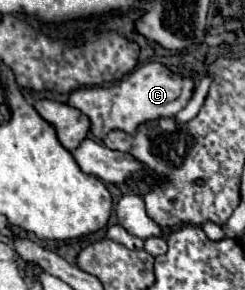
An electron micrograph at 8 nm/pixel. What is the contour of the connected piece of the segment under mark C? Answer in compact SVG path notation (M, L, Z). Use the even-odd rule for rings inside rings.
M145 63L131 71L121 83L109 87L81 87L69 95L69 105L79 109L91 121L91 133L95 137L105 137L113 129L121 129L129 135L145 121L155 121L163 117L173 117L181 111L195 91L195 81L189 75L173 73L161 63Z

